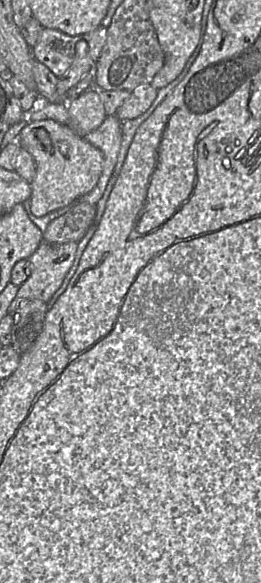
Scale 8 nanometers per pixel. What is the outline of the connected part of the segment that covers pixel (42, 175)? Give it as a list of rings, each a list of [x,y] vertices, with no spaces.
[[[51,119],[28,121],[18,135],[17,143],[35,162],[35,176],[31,185],[30,210],[43,217],[90,192],[103,169],[102,152],[87,142],[69,126]]]

